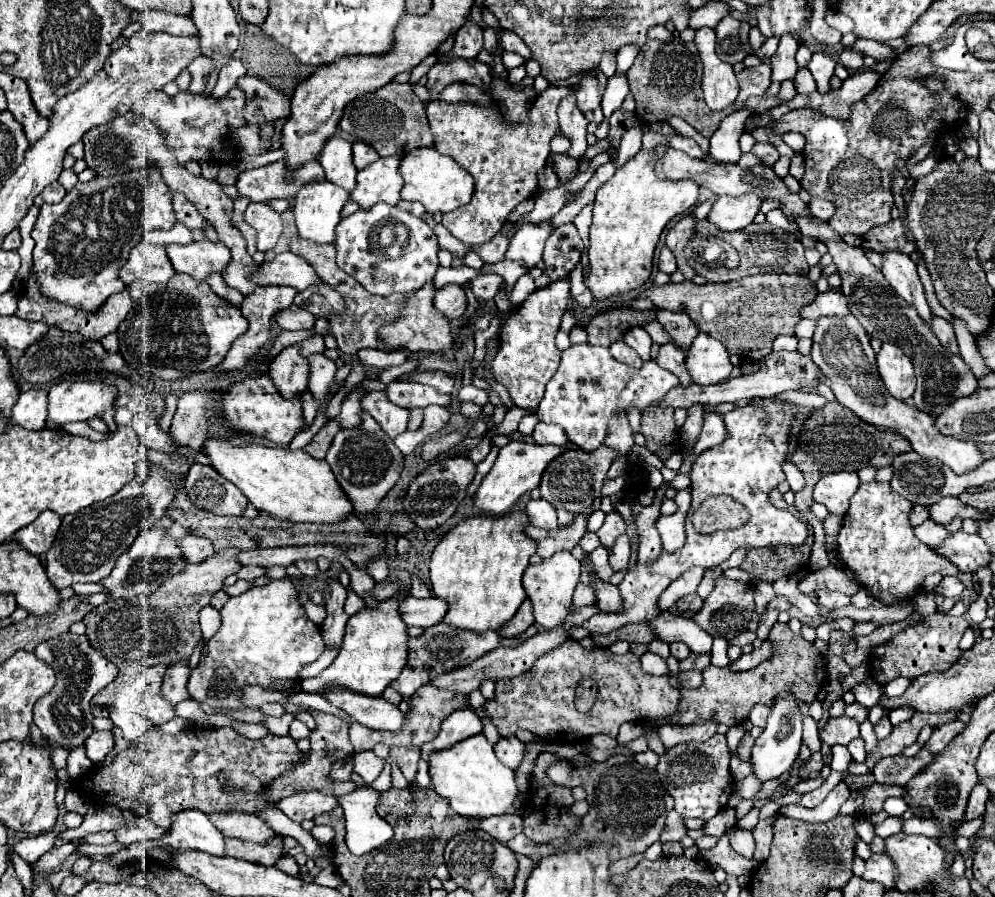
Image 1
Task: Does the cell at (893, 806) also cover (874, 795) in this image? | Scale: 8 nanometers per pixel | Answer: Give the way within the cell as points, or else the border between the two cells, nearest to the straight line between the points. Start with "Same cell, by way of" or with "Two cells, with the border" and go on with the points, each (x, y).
Two cells, with the border (883, 810), (883, 804), (885, 803), (885, 800), (887, 800), (887, 798), (904, 798)

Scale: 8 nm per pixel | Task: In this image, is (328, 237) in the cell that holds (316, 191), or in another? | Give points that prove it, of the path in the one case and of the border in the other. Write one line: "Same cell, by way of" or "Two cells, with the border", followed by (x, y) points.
Same cell, by way of (327, 222)

